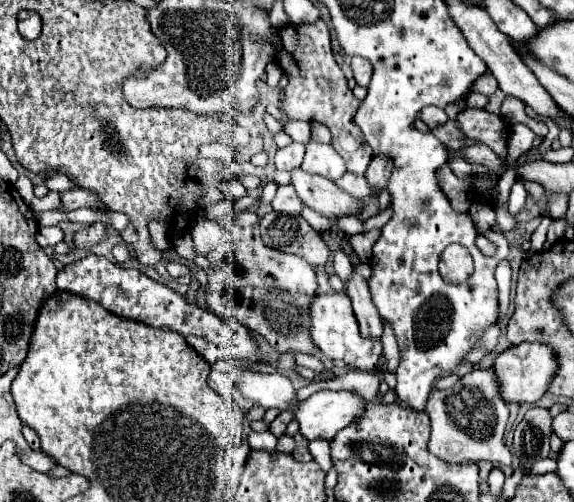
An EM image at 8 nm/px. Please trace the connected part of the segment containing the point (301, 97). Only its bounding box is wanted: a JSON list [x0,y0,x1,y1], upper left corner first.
[274,21,372,175]

